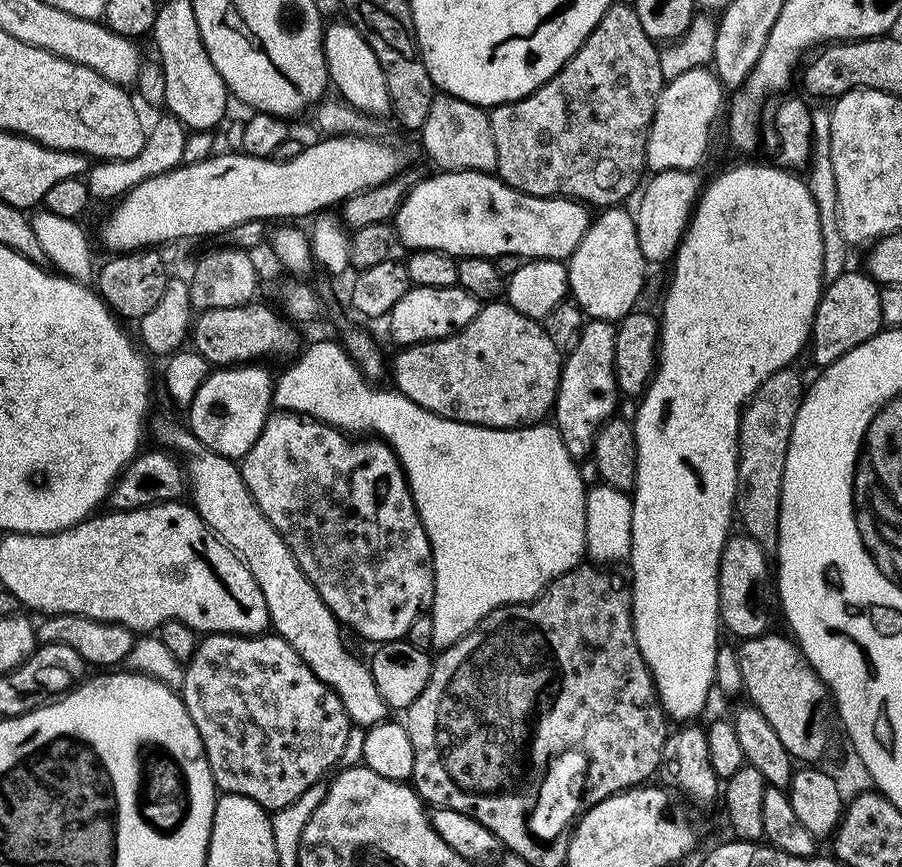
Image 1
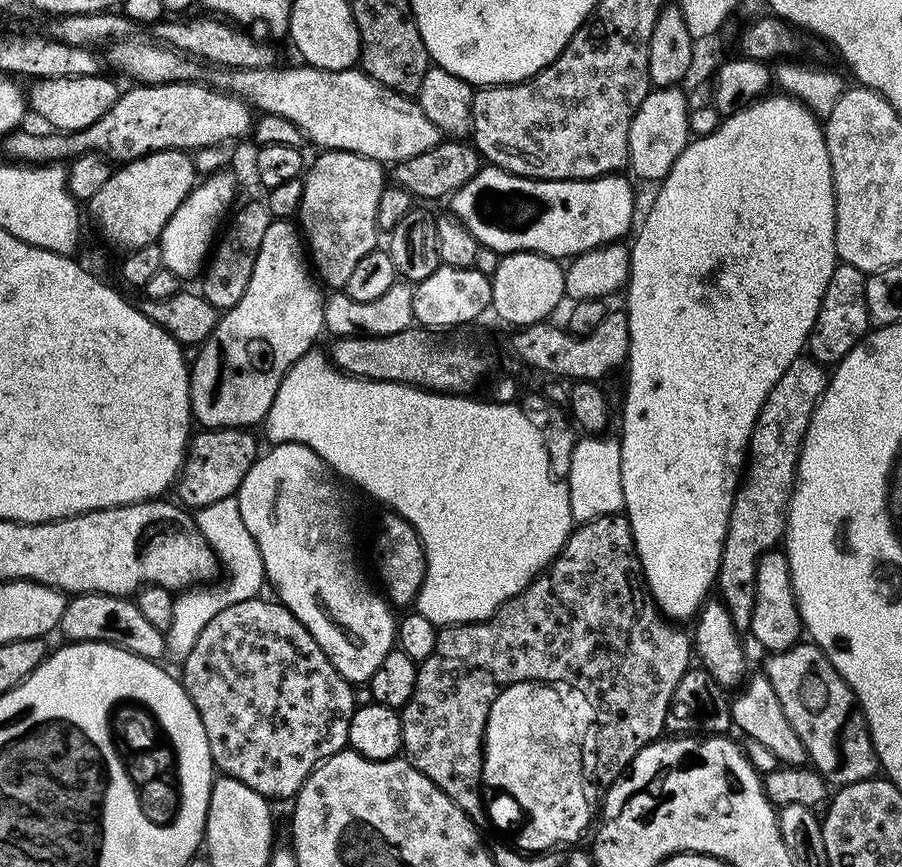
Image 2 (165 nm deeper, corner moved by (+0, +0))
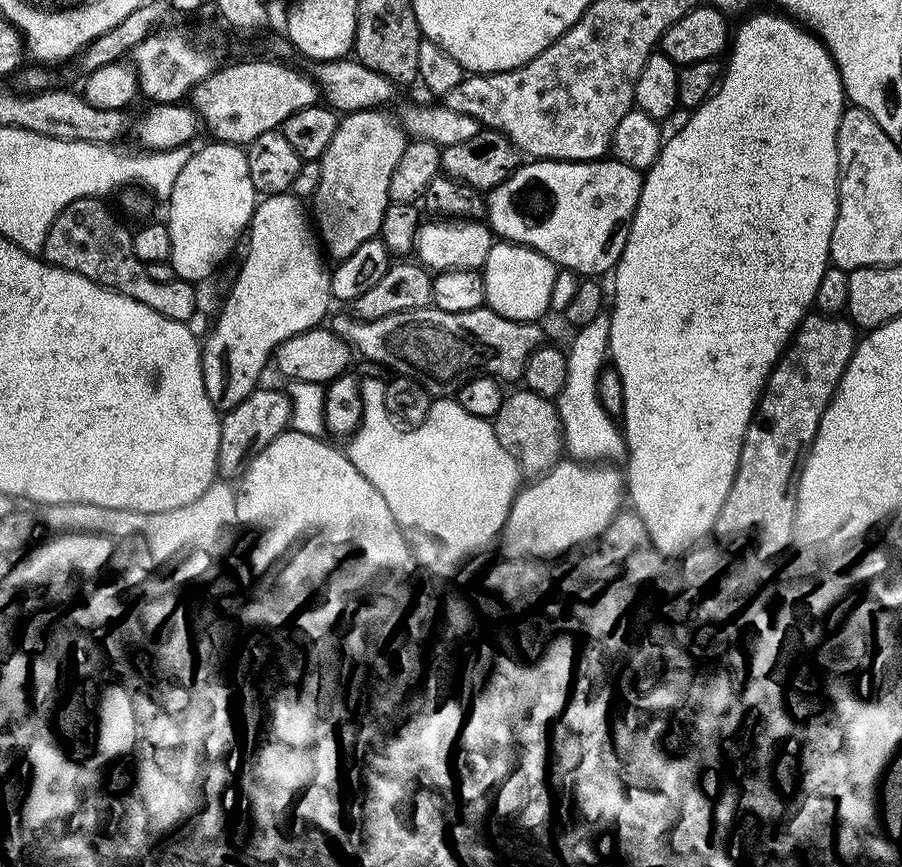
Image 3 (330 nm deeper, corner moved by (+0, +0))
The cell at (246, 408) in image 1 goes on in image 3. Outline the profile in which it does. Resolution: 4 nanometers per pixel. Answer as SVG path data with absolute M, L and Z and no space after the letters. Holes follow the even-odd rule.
M291 194L266 196L257 203L250 227L246 232L248 253L240 264L240 273L220 308L220 317L212 328L212 333L202 344L200 361L206 394L216 411L223 414L242 402L261 383L260 375L264 367L269 367L276 347L294 334L317 327L328 312L328 304L333 303L332 277L329 269L324 269L325 257L322 244L314 231L313 221L299 199Z

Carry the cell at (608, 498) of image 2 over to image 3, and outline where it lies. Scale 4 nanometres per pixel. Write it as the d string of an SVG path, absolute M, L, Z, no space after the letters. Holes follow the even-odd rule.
M600 312L598 318L579 325L572 345L567 345L566 382L554 403L561 420L563 447L574 460L585 462L616 462L626 452L624 433L621 425L612 421L610 413L600 401L600 367L609 359L608 335L610 334L611 315Z

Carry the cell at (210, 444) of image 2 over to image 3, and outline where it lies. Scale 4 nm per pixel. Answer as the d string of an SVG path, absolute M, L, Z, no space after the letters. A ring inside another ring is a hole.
M257 386L238 406L223 413L220 426L220 445L218 446L218 462L216 471L221 477L239 478L250 466L250 462L258 452L266 450L274 438L289 431L292 422L292 399L287 391L276 388Z

